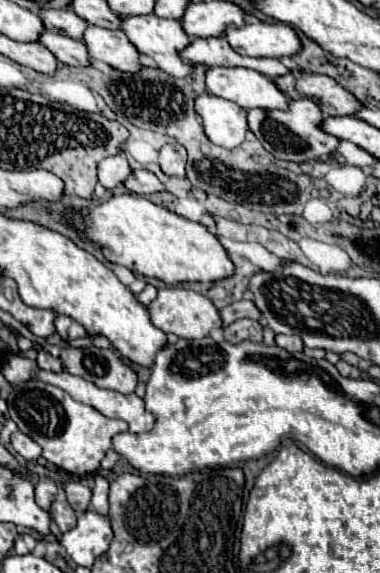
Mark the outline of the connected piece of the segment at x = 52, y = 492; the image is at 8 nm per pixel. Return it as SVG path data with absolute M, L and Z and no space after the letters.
M41 479L39 483L35 483L35 501L43 511L51 509L55 495L57 495L57 485L51 479Z

